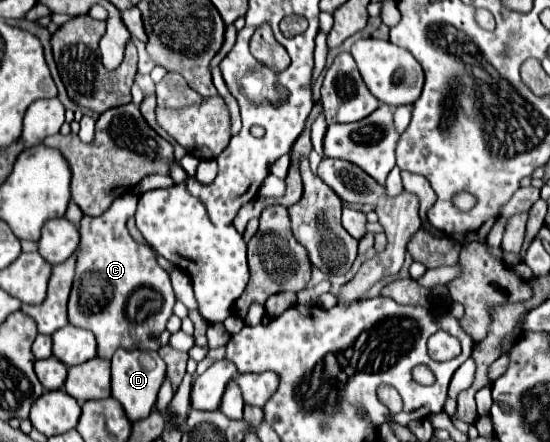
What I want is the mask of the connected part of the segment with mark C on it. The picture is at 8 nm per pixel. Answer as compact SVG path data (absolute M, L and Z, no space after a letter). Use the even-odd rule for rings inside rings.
M129 191L117 197L103 215L99 217L85 215L79 225L81 253L77 259L77 273L69 297L69 323L93 331L97 337L97 355L105 359L111 359L111 355L119 347L157 351L159 335L165 329L167 319L173 315L175 293L169 275L157 265L151 247L135 243L125 227L127 219L135 213L135 207L137 207L137 195ZM143 287L159 293L161 307L155 313L147 313L145 317L139 317L137 313L131 317L127 311L129 297ZM91 297L111 297L111 299L109 305L103 305L99 309L93 307Z

